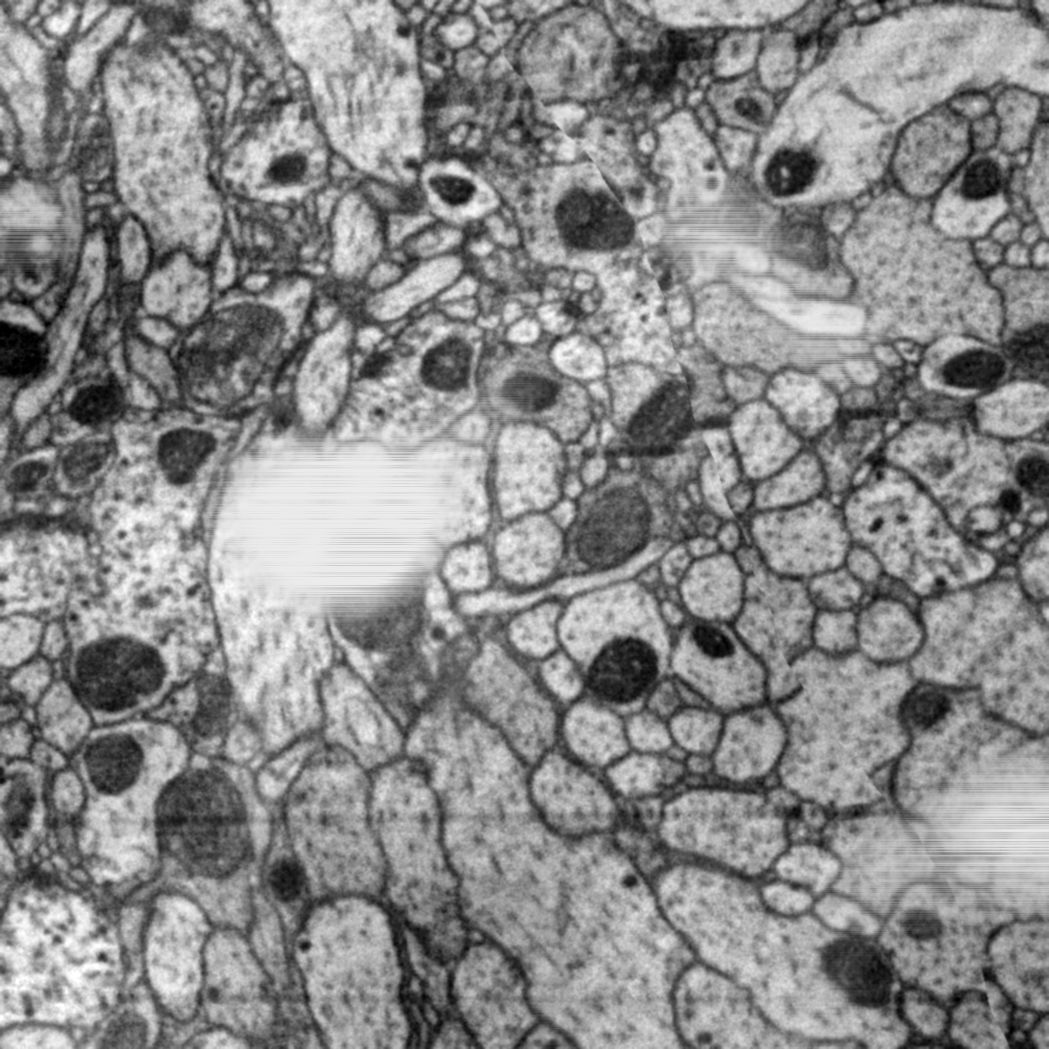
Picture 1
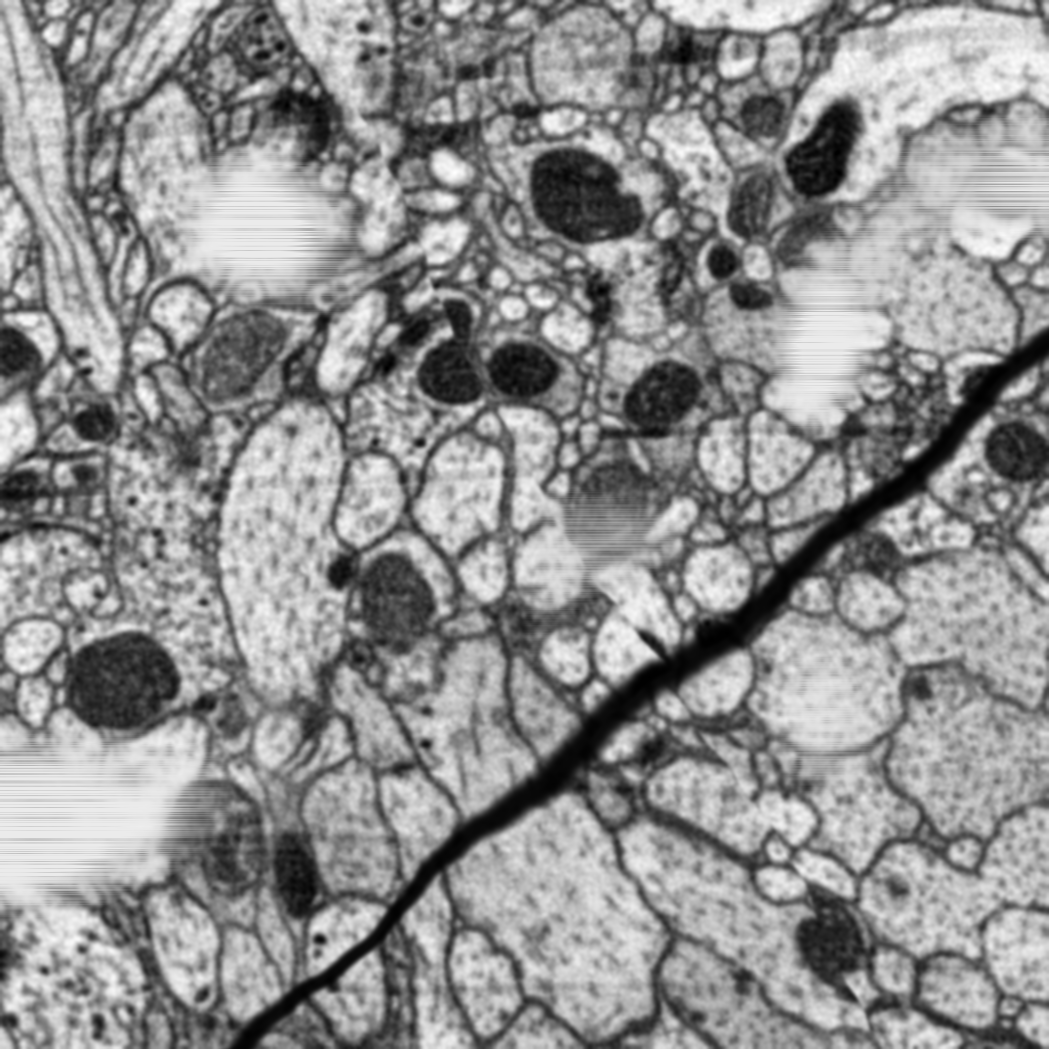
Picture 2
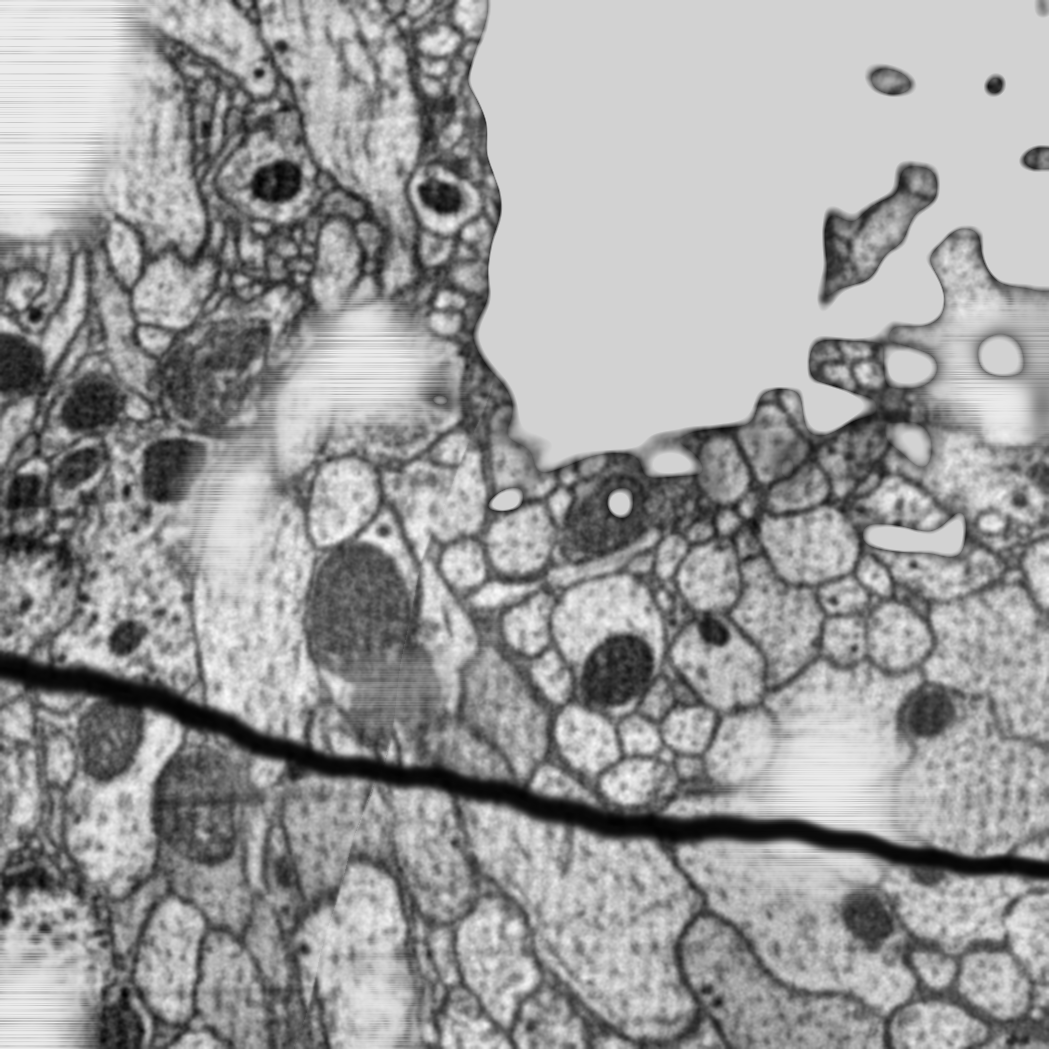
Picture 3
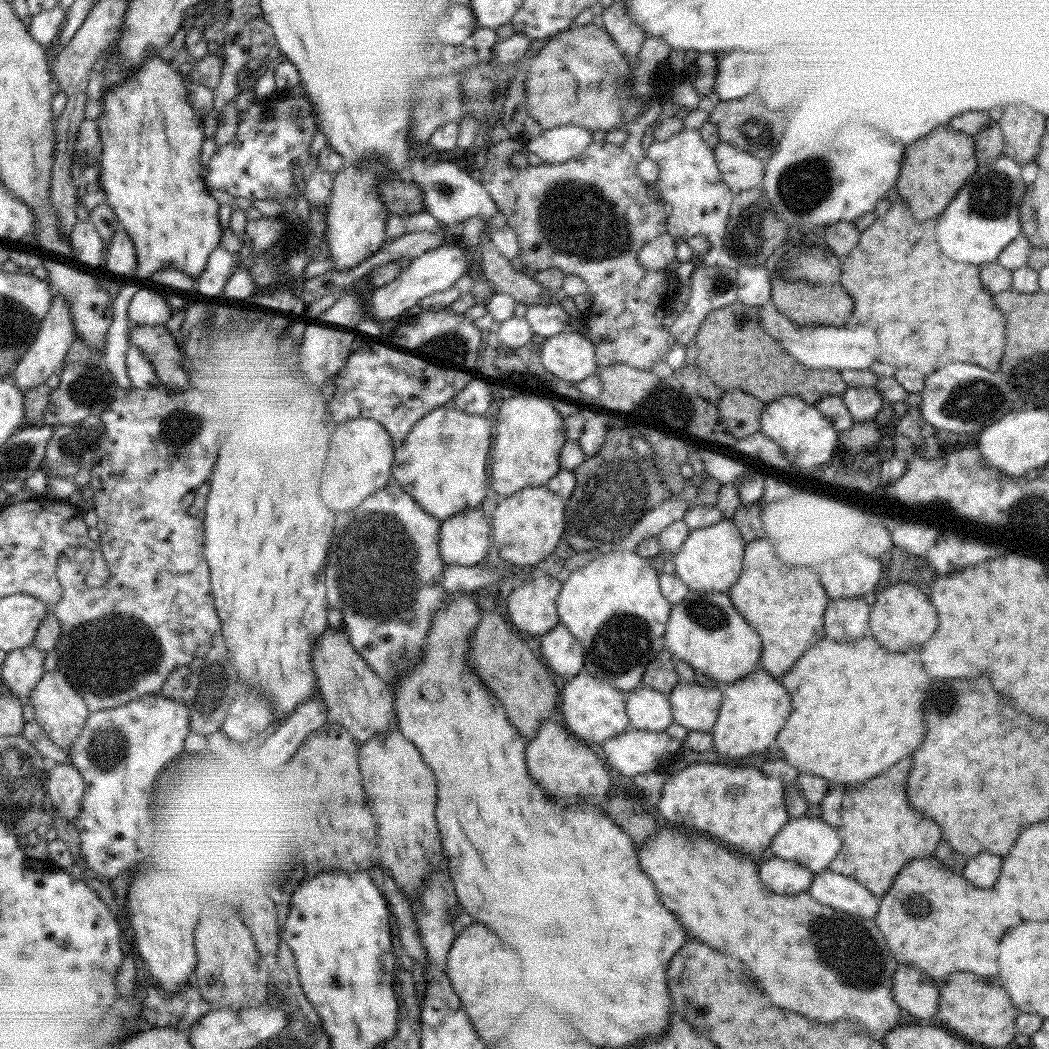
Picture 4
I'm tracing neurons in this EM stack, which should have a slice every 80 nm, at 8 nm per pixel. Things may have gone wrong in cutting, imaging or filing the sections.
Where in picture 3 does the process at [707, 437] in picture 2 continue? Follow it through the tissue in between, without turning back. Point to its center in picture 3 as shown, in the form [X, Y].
[722, 473]

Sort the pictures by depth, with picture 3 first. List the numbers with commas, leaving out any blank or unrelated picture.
3, 1, 4, 2

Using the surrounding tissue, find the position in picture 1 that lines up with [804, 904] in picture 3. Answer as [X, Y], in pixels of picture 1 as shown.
[800, 958]

